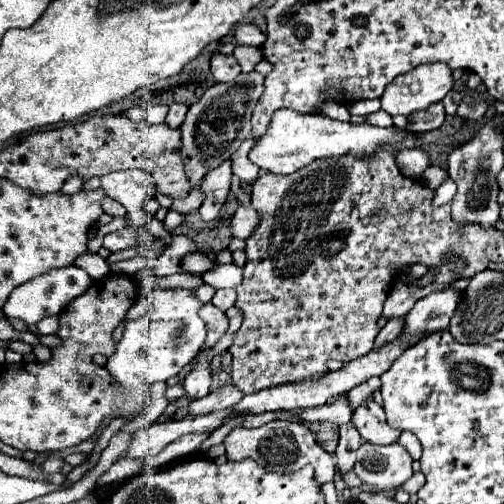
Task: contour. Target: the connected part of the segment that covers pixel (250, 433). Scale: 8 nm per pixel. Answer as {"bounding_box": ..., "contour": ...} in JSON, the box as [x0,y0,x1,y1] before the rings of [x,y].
{"bounding_box":[225,420,335,484],"contour":[[[273,420],[267,422],[261,428],[235,428],[227,438],[225,438],[225,448],[227,448],[227,458],[229,460],[245,460],[251,458],[255,460],[261,468],[265,468],[267,472],[295,472],[299,468],[303,468],[305,464],[315,466],[315,480],[317,484],[325,484],[329,480],[333,480],[335,476],[335,462],[331,458],[329,452],[325,452],[313,432],[303,426],[301,422],[289,422],[289,420]]]}

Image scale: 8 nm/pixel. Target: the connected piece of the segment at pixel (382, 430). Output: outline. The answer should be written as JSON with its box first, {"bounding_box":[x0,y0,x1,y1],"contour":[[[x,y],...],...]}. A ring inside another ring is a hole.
{"bounding_box":[351,400,401,444],"contour":[[[373,400],[357,406],[351,420],[357,426],[357,430],[361,432],[361,436],[373,444],[393,444],[393,442],[397,442],[397,438],[401,434],[401,430],[395,430],[387,424],[383,408]]]}

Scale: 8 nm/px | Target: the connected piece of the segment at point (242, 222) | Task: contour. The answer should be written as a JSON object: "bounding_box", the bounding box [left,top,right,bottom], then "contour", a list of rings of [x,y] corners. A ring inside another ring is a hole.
{"bounding_box":[231,204,259,238],"contour":[[[251,204],[239,206],[233,220],[231,220],[231,234],[235,238],[249,238],[253,234],[253,230],[259,224],[259,216],[257,210]]]}

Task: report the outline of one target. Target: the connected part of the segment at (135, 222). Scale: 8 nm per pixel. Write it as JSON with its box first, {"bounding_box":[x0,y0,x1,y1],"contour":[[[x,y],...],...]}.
{"bounding_box":[101,170,155,230],"contour":[[[141,170],[111,172],[105,178],[101,178],[101,188],[111,200],[117,200],[127,208],[127,226],[137,230],[147,224],[149,218],[143,212],[143,202],[155,188],[149,174]]]}

